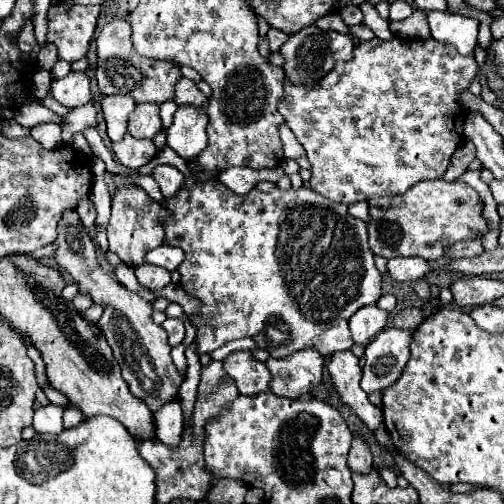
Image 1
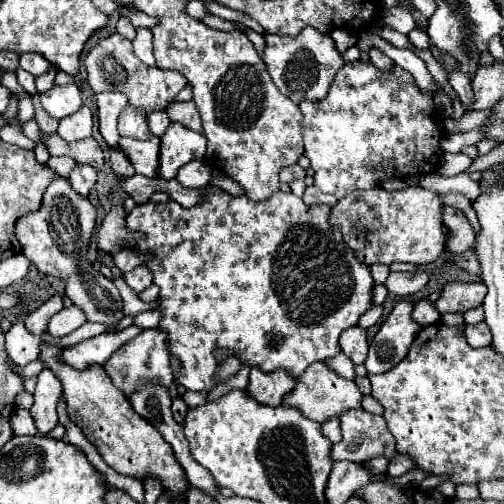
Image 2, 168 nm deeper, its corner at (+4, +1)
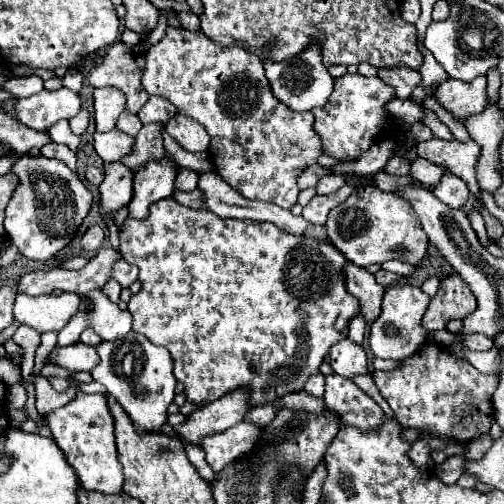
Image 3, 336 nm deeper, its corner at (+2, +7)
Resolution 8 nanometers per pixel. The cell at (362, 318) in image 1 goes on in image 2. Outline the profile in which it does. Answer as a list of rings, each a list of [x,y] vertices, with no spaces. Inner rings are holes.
[[[350,326],[340,338],[340,348],[346,356],[352,358],[354,364],[364,364],[368,354],[368,330],[360,326]]]

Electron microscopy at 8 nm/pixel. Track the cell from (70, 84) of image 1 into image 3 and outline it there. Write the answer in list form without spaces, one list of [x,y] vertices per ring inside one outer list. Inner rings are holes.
[[[60,88],[56,92],[50,90],[42,90],[34,96],[28,98],[20,98],[16,102],[16,118],[18,122],[22,122],[24,126],[32,128],[32,130],[48,130],[50,126],[54,126],[58,120],[70,120],[72,116],[76,116],[80,112],[80,96],[68,88]]]

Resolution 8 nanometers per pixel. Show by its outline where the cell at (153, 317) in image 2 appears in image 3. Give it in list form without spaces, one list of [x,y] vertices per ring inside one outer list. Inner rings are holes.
[[[90,290],[80,296],[80,310],[70,318],[70,322],[58,332],[56,346],[70,346],[78,340],[84,328],[92,328],[102,340],[118,340],[120,336],[132,330],[130,312],[120,310],[110,302],[102,290]],[[86,304],[92,304],[92,310],[86,312]]]

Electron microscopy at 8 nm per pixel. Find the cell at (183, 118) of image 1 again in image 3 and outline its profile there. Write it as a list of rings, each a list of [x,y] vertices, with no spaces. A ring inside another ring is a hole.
[[[166,154],[166,164],[148,164],[142,172],[136,172],[134,196],[128,204],[128,218],[146,220],[148,206],[152,202],[172,196],[176,174],[178,174],[178,166],[168,154]]]

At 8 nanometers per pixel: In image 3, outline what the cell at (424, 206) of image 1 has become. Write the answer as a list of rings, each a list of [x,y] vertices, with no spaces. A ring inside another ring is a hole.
[[[374,186],[354,190],[346,202],[338,204],[326,220],[326,232],[332,244],[356,266],[382,264],[386,260],[418,264],[428,246],[428,236],[410,204],[392,192],[382,192]]]

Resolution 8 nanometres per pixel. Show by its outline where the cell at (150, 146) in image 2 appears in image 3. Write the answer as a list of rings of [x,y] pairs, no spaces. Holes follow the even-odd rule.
[[[116,128],[108,132],[94,132],[92,136],[94,136],[94,150],[104,162],[120,160],[134,146],[134,138],[118,132]]]

